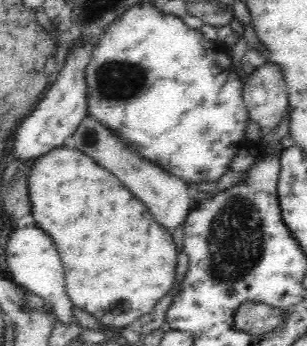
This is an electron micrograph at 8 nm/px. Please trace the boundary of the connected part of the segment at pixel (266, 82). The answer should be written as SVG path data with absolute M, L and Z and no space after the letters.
M275 65L259 66L242 86L242 97L250 120L260 128L275 128L285 116L288 107L287 87L283 75Z

